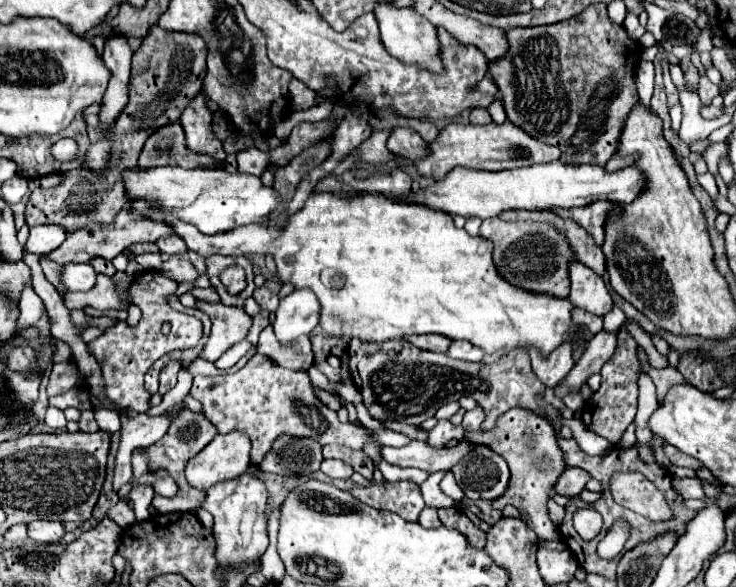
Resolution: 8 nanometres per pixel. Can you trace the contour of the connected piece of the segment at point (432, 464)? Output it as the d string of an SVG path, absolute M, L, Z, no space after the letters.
M411 442L403 448L391 448L391 446L383 446L381 454L383 460L389 464L395 464L399 468L407 468L407 466L415 466L415 468L423 468L427 472L437 472L437 470L451 470L457 462L461 462L465 456L475 452L475 444L473 442L459 442L453 448L431 448L425 442Z

